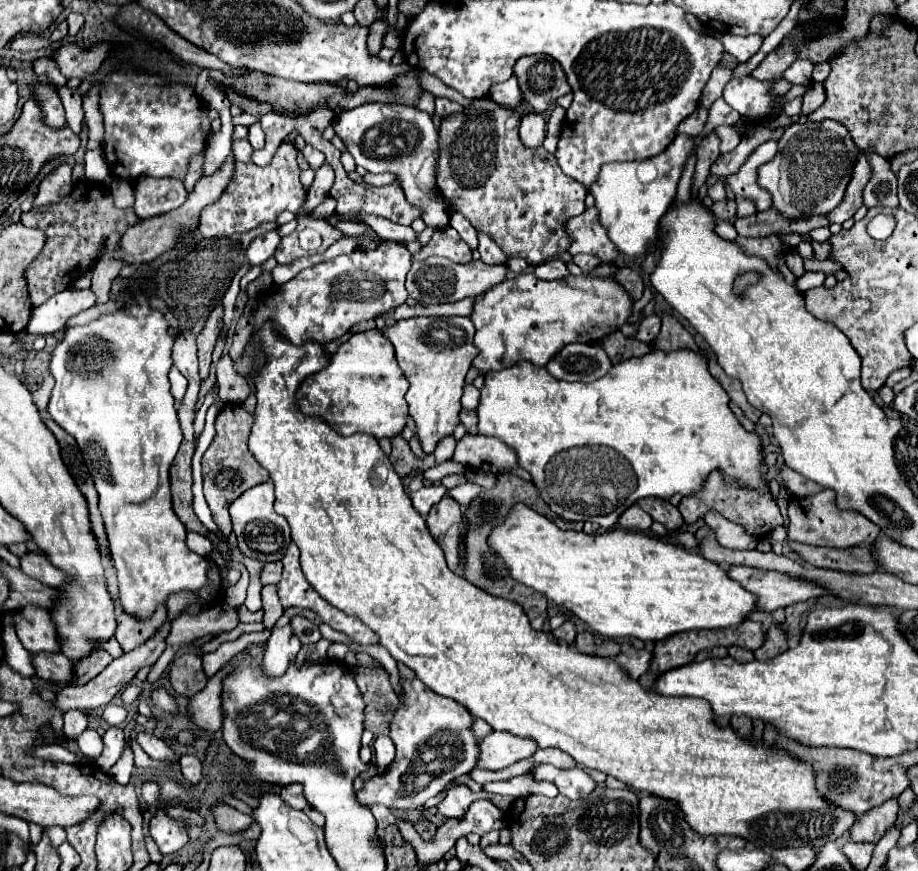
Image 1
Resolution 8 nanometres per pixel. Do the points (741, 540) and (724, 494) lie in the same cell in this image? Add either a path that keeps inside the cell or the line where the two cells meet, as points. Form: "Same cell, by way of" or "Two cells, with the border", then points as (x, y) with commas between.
Two cells, with the border (704, 518), (707, 513), (716, 511), (725, 519), (738, 523), (749, 535), (757, 538), (760, 542)

